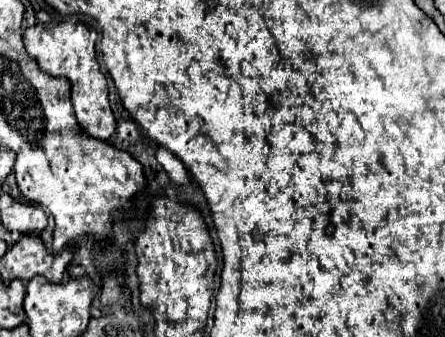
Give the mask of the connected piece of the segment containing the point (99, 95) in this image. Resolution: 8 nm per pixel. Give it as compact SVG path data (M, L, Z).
M62 21L62 23L48 23L48 25L32 25L24 33L24 45L30 57L36 59L38 67L52 77L66 77L72 85L72 103L74 113L80 127L100 141L110 143L116 135L116 119L108 103L108 89L106 79L100 73L96 61L96 31L86 27L84 23Z

